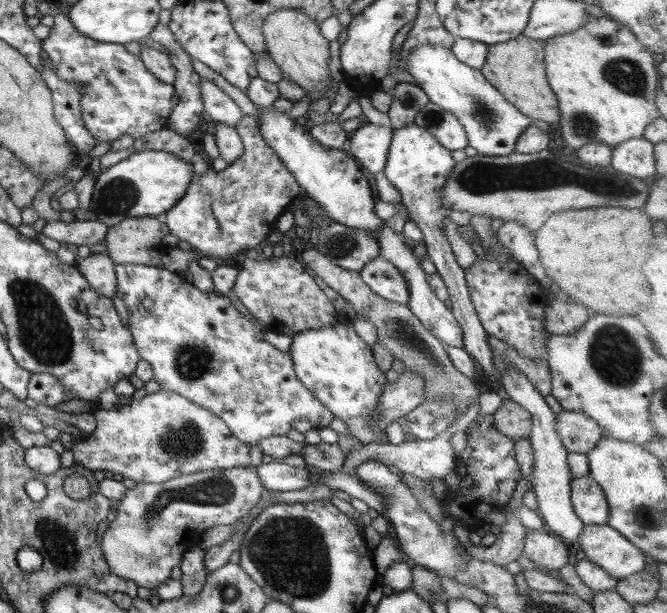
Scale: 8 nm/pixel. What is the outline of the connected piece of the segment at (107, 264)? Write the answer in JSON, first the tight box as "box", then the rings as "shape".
{"box":[76,253,117,300],"shape":[[[90,253],[85,259],[76,258],[76,266],[90,283],[90,286],[103,297],[113,300],[117,294],[117,276],[113,260],[105,253]]]}

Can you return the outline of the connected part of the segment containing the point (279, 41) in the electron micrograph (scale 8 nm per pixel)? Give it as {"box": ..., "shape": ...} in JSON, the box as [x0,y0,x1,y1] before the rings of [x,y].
{"box":[263,9,337,93],"shape":[[[280,9],[264,21],[263,35],[265,36],[268,54],[273,62],[288,75],[306,93],[322,92],[329,86],[335,86],[337,81],[330,78],[328,63],[330,62],[329,41],[322,36],[318,22],[296,9]]]}

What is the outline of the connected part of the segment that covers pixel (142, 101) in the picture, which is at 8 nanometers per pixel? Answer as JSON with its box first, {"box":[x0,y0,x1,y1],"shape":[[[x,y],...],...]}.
{"box":[41,3,175,143],"shape":[[[52,3],[54,25],[41,42],[46,56],[60,81],[74,81],[81,86],[79,100],[84,126],[98,143],[114,142],[128,134],[140,138],[145,134],[166,128],[172,114],[172,96],[175,88],[160,82],[124,45],[88,38],[78,32],[66,13]]]}

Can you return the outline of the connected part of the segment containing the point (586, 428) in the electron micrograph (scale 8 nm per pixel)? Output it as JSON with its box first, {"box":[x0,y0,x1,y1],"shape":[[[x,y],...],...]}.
{"box":[556,411,604,454],"shape":[[[562,411],[556,416],[556,434],[568,453],[588,454],[604,438],[600,426],[584,412]]]}

